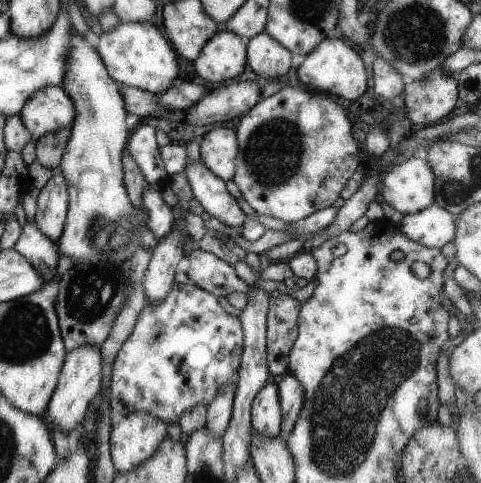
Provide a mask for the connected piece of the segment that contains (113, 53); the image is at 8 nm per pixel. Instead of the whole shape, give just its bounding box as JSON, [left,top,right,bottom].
[93,22,179,94]

